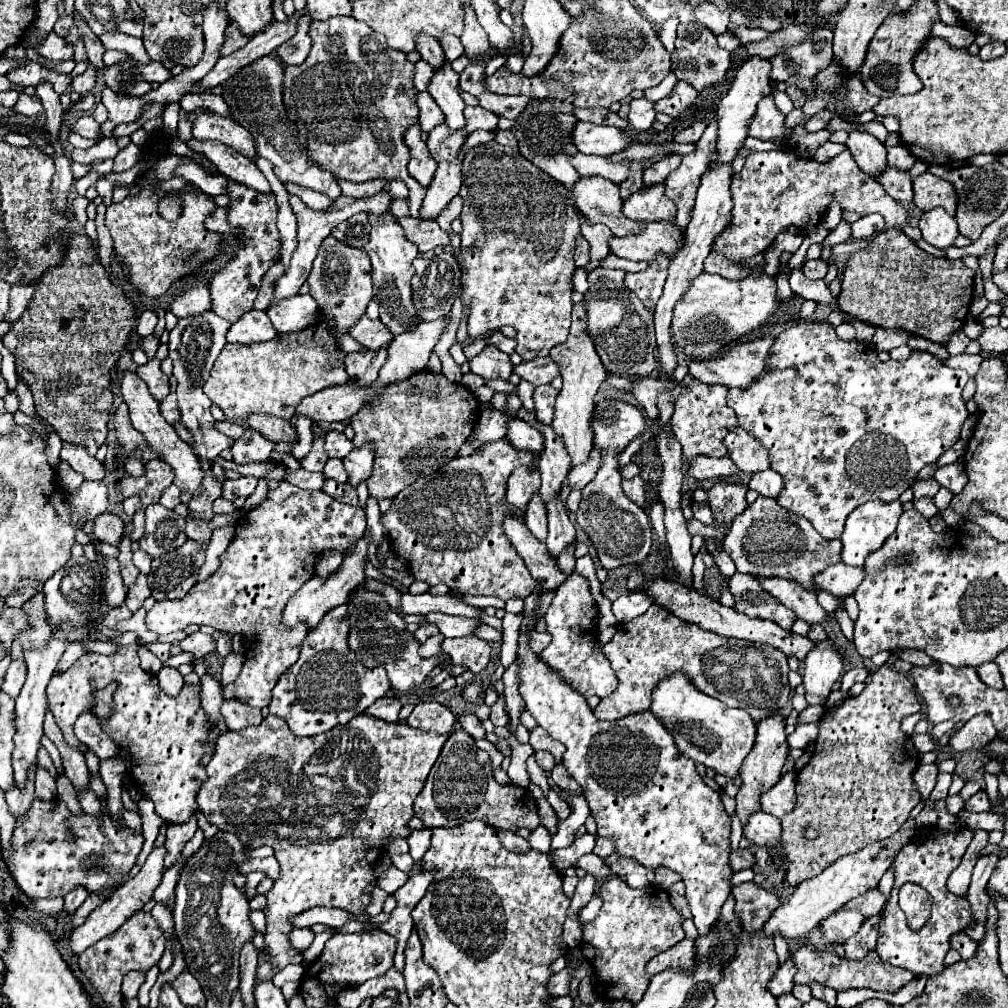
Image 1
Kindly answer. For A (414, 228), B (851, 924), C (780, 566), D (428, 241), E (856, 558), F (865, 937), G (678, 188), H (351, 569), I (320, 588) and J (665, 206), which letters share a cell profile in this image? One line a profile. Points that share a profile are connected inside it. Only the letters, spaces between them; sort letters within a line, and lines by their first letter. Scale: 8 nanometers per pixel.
A D
B
C
E
F
G
H I
J

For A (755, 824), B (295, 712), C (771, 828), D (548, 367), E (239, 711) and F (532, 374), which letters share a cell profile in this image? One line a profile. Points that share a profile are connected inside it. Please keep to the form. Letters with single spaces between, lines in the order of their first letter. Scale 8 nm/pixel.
A C
B
D F
E

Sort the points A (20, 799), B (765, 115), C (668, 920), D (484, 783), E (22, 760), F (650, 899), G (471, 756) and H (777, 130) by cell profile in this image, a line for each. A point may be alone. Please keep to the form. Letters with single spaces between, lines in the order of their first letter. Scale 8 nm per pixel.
A
B H
C F
D G
E

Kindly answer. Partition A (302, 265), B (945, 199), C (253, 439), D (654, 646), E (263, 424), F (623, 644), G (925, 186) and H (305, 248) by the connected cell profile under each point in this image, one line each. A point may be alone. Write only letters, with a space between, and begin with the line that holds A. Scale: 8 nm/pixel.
A H
B G
C
D F
E

